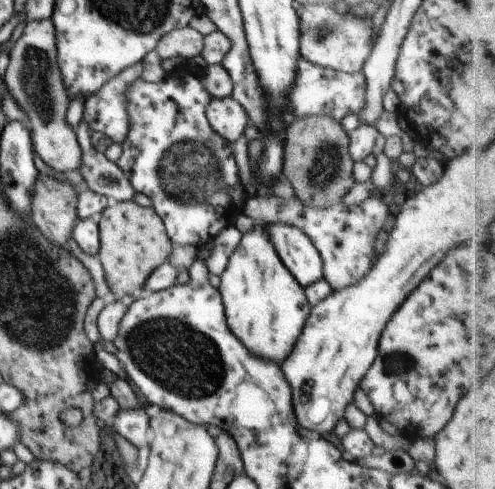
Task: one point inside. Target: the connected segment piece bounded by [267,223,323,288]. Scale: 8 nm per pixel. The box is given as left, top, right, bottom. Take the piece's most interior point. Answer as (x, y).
(295, 250)

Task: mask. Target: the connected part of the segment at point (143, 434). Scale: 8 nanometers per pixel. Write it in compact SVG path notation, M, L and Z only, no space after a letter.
M144 408L123 411L118 414L112 426L116 434L124 437L137 449L148 446L149 417Z

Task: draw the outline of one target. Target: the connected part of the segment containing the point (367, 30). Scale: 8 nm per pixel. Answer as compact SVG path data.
M324 4L301 5L299 17L300 45L302 58L311 64L334 70L338 73L358 73L363 71L375 40L372 37L371 17L354 17L339 14L334 8Z

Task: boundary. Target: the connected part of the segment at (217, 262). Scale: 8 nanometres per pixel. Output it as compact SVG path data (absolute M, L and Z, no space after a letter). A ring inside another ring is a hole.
M234 225L224 228L211 242L211 252L208 259L205 260L207 270L218 276L228 265L232 252L241 243L241 233Z

